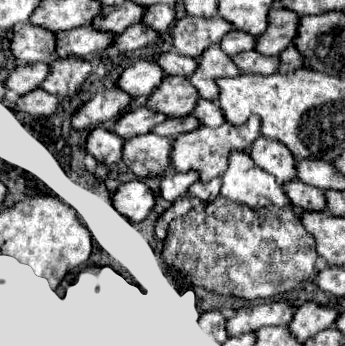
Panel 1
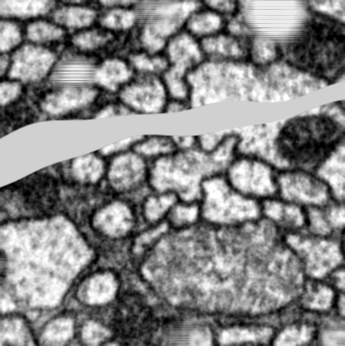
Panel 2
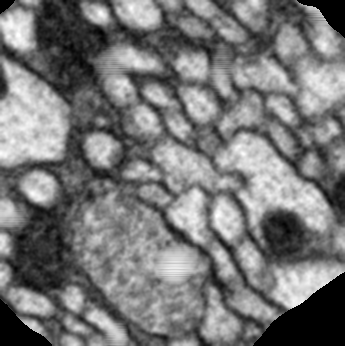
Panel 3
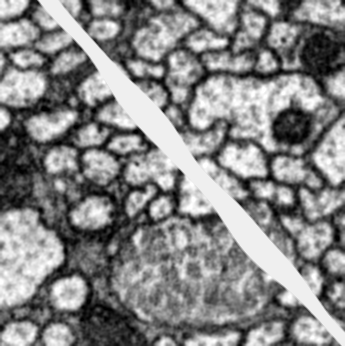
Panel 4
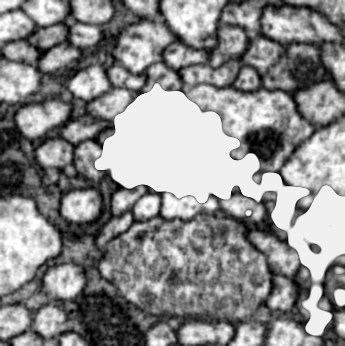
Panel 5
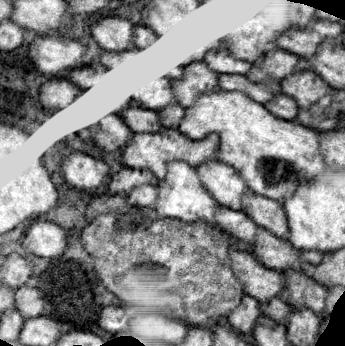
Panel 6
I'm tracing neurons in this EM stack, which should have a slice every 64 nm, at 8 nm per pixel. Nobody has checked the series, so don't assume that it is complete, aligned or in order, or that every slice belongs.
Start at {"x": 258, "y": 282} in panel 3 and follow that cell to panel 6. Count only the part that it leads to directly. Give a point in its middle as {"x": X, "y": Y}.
{"x": 266, "y": 214}

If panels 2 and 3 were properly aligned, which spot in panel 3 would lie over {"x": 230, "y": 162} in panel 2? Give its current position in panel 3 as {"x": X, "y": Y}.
{"x": 226, "y": 197}

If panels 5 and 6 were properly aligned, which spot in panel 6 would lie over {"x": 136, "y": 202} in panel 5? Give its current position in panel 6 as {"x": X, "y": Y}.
{"x": 142, "y": 189}

